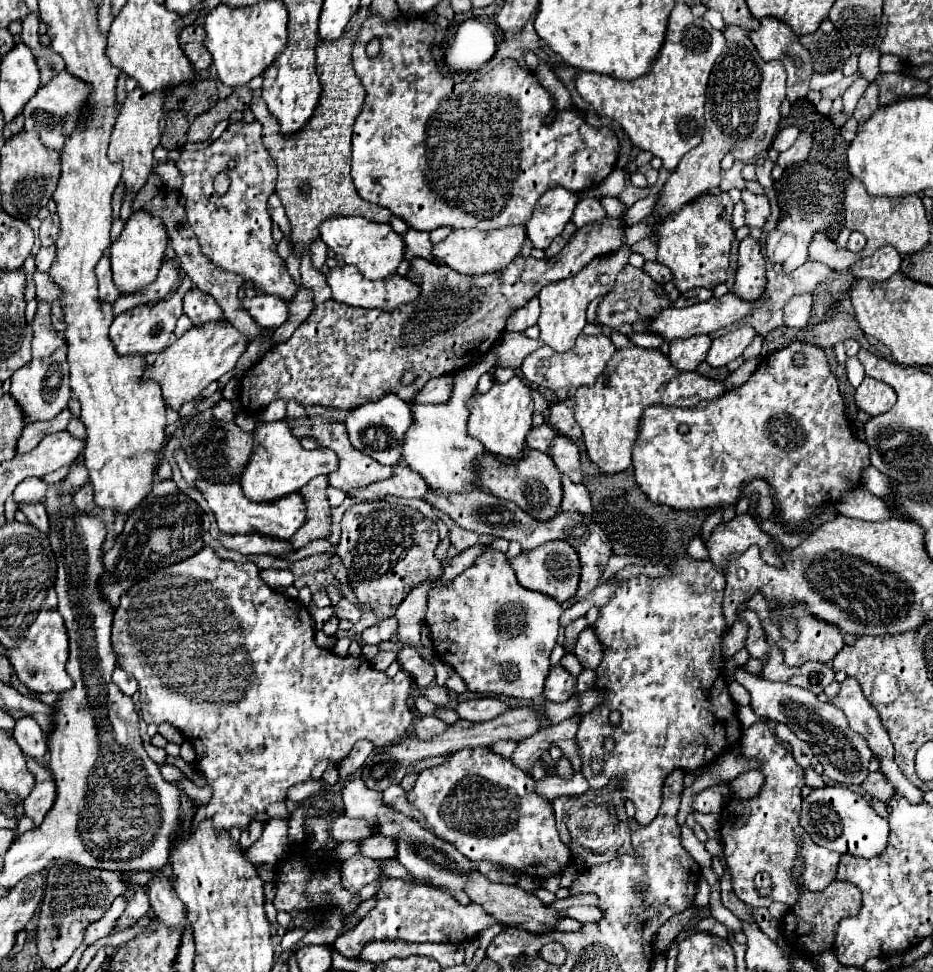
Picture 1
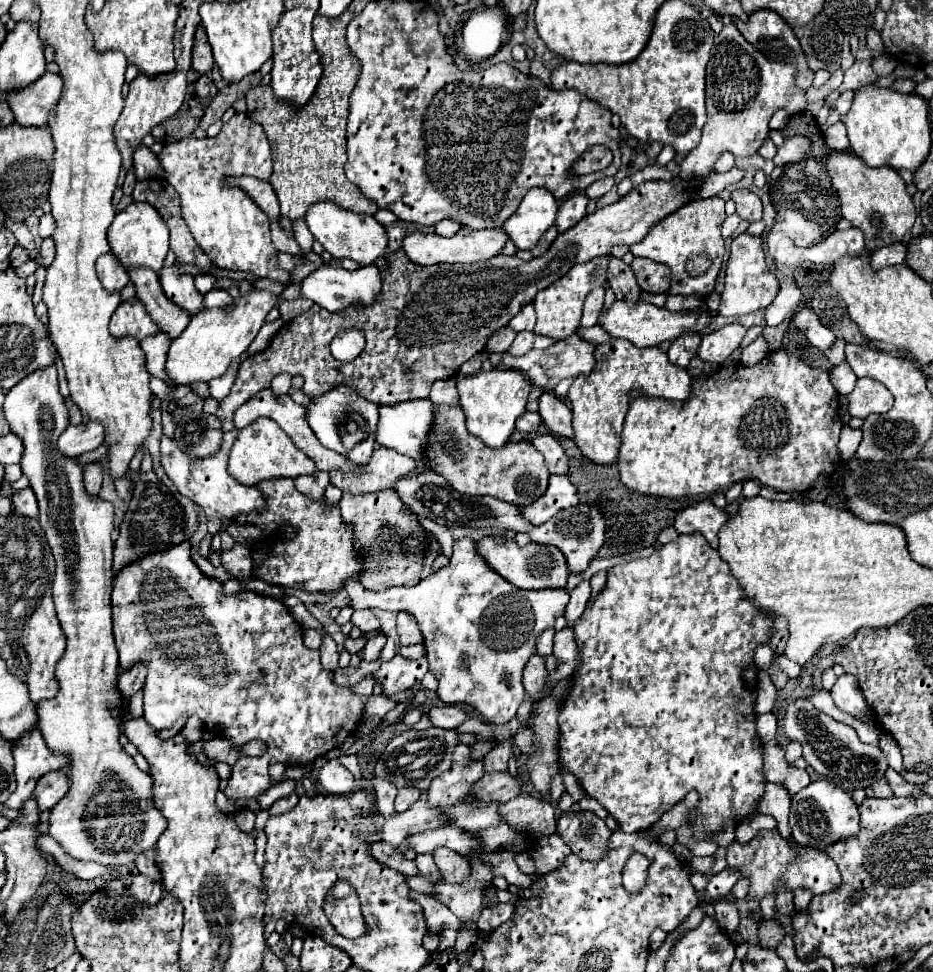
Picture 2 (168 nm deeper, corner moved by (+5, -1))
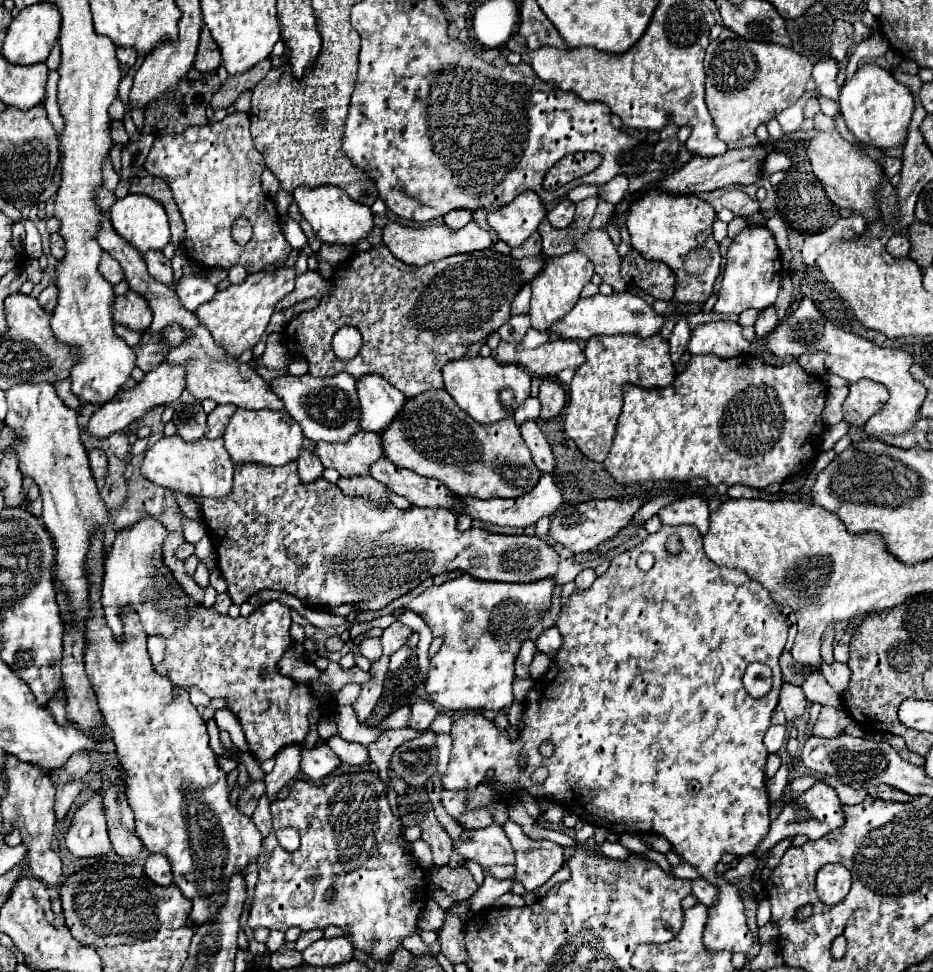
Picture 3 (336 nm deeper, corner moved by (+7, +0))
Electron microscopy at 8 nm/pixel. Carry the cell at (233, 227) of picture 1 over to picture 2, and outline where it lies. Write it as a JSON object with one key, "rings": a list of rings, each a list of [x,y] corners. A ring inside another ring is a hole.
{"rings":[[[234,114],[218,136],[202,138],[186,136],[166,144],[158,154],[164,178],[180,196],[182,218],[204,254],[224,270],[252,272],[258,278],[288,282],[290,274],[278,266],[278,250],[270,240],[270,218],[242,190],[226,184],[226,178],[254,176],[268,180],[272,174],[272,154],[264,130],[246,114]]]}

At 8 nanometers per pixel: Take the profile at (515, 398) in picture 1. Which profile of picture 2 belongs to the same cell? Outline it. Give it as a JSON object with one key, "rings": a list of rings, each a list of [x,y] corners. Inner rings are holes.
{"rings":[[[492,368],[478,370],[476,374],[458,374],[456,388],[460,394],[460,406],[466,414],[468,432],[478,436],[490,448],[500,448],[514,434],[516,418],[526,410],[530,382],[518,370]]]}

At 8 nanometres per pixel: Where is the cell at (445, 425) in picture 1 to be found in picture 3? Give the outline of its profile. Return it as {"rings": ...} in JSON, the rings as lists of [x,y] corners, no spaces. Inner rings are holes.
{"rings":[[[368,375],[358,381],[358,397],[362,407],[362,429],[382,433],[392,425],[404,407],[404,393],[394,389],[386,379]]]}

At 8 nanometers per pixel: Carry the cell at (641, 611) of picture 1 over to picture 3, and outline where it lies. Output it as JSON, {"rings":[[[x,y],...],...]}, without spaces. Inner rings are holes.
{"rings":[[[664,525],[658,533],[648,535],[642,545],[638,545],[632,551],[620,553],[610,561],[610,567],[604,575],[600,575],[592,587],[578,591],[572,595],[570,603],[560,611],[560,617],[556,621],[558,631],[562,633],[562,649],[558,651],[554,663],[550,665],[548,673],[544,675],[544,679],[538,679],[532,687],[532,691],[526,697],[526,709],[524,709],[524,721],[526,727],[520,731],[516,741],[508,739],[506,731],[498,731],[494,723],[484,723],[484,717],[480,713],[466,713],[460,719],[454,721],[452,725],[452,757],[450,757],[450,765],[446,775],[442,777],[442,785],[446,789],[468,789],[472,791],[478,783],[482,783],[486,779],[486,771],[494,769],[494,777],[490,779],[492,783],[500,783],[500,787],[504,787],[508,791],[508,795],[512,797],[516,789],[526,789],[530,795],[534,797],[548,797],[548,799],[556,799],[564,805],[566,811],[576,813],[580,819],[592,823],[592,825],[600,825],[606,827],[614,833],[656,833],[656,835],[664,835],[674,851],[690,865],[694,865],[700,875],[718,885],[720,889],[720,899],[716,903],[716,907],[708,909],[708,925],[704,931],[704,945],[708,949],[722,949],[722,951],[730,951],[730,953],[744,953],[750,955],[750,949],[754,945],[752,941],[752,931],[746,925],[746,915],[744,915],[744,903],[736,891],[736,887],[724,879],[716,877],[716,863],[720,861],[722,853],[732,853],[732,855],[750,855],[756,845],[762,841],[762,837],[768,833],[768,825],[770,825],[770,801],[768,801],[768,793],[766,793],[766,775],[764,775],[764,765],[766,765],[766,757],[768,757],[768,749],[762,743],[762,737],[766,733],[766,729],[770,727],[770,713],[772,709],[778,705],[778,691],[782,685],[782,677],[780,677],[780,667],[778,667],[778,657],[784,649],[786,637],[788,637],[788,625],[784,621],[784,615],[780,611],[780,607],[770,599],[768,591],[752,581],[750,577],[746,577],[744,571],[736,571],[736,569],[728,569],[728,567],[720,567],[714,561],[710,561],[702,549],[702,535],[694,525],[680,525],[680,527],[668,527]],[[676,535],[682,543],[682,549],[678,551],[678,555],[670,553],[666,549],[666,539]],[[650,551],[656,559],[654,567],[650,571],[642,571],[636,561],[638,557]],[[750,663],[764,663],[772,669],[772,689],[756,699],[752,695],[746,693],[744,685],[742,685],[742,675],[746,671],[746,665]],[[544,741],[552,741],[554,743],[554,753],[552,757],[542,757],[538,753],[538,747]],[[520,759],[526,761],[526,767],[520,767]],[[538,767],[546,767],[548,769],[548,777],[544,783],[534,783],[532,781],[532,773]],[[690,781],[698,781],[702,787],[698,791],[698,795],[690,795],[688,793],[688,783]]]}

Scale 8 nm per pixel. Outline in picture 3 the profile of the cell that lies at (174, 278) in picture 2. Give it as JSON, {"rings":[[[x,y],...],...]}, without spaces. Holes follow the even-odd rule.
{"rings":[[[148,251],[148,253],[144,253],[144,259],[146,259],[146,265],[148,265],[148,273],[158,283],[164,283],[172,289],[176,287],[176,277],[174,277],[172,265],[170,265],[170,259],[166,259],[162,255],[162,251]]]}

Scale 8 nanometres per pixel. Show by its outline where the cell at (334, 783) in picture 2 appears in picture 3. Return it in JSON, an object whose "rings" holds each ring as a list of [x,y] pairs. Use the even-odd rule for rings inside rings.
{"rings":[[[326,743],[314,747],[312,751],[302,751],[300,769],[312,781],[322,781],[330,773],[334,773],[340,765],[342,765],[342,761],[338,759],[338,755]]]}

